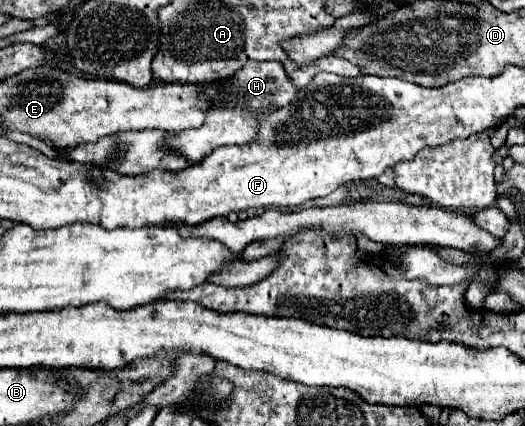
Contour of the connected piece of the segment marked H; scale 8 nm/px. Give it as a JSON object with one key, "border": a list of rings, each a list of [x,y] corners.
{"border":[[[246,62],[244,68],[234,72],[228,78],[216,80],[214,88],[208,84],[208,112],[206,120],[198,130],[184,130],[180,134],[168,136],[168,148],[182,154],[188,160],[188,166],[200,164],[214,148],[226,144],[248,144],[258,134],[260,118],[270,116],[280,106],[286,106],[298,100],[298,88],[292,78],[286,74],[280,62]]]}

